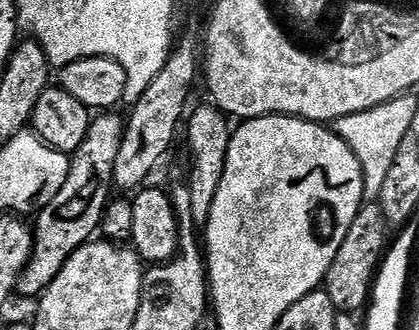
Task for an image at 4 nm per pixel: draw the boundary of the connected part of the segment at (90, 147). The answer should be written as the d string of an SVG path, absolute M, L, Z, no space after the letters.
M103 111L92 120L85 135L85 143L81 143L81 147L70 154L71 166L65 187L61 187L55 198L38 210L36 217L39 218L33 221L35 242L31 248L31 258L27 260L23 274L19 277L18 296L32 299L42 297L49 283L57 279L67 260L100 232L103 214L113 197L117 151L121 151L125 128L124 118L119 118L117 114L115 111Z

